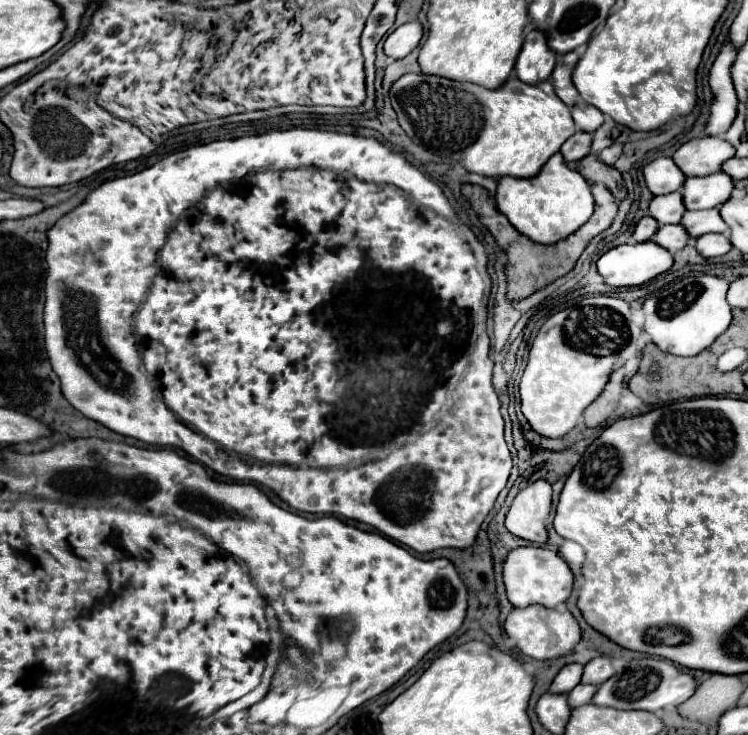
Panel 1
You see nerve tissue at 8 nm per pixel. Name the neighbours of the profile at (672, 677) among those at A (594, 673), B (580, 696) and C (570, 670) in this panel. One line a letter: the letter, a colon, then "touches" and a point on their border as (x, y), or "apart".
A: touches (606, 679)
B: touches (593, 694)
C: apart

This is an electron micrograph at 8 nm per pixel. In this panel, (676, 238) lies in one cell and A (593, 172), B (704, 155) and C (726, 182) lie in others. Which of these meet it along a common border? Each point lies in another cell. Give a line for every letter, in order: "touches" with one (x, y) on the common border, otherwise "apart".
A: apart
B: apart
C: apart

